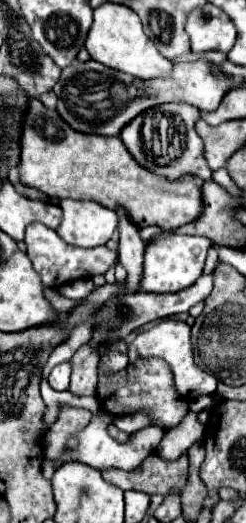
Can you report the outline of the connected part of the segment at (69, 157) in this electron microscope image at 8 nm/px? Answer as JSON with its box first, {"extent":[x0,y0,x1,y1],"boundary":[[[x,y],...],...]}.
{"extent":[19,97,201,231],"boundary":[[[35,97],[29,99],[27,113],[23,115],[19,151],[21,183],[49,197],[95,199],[111,209],[115,209],[115,203],[123,203],[139,227],[157,225],[163,231],[171,231],[199,217],[201,191],[193,175],[177,181],[159,179],[159,175],[151,175],[131,159],[119,137],[75,131],[55,109],[47,109]]]}

